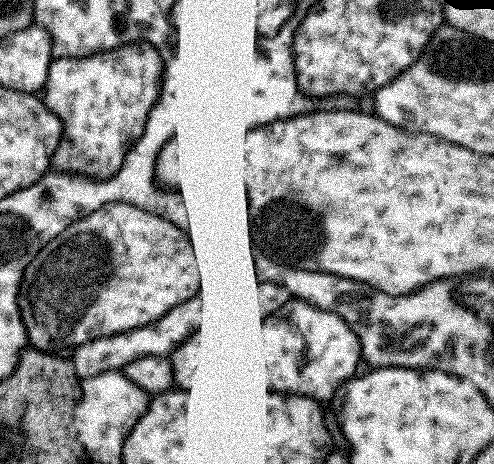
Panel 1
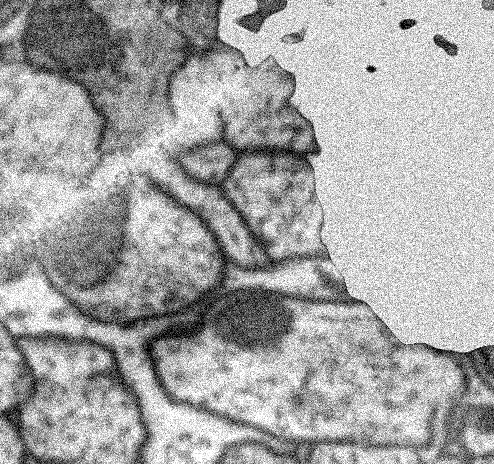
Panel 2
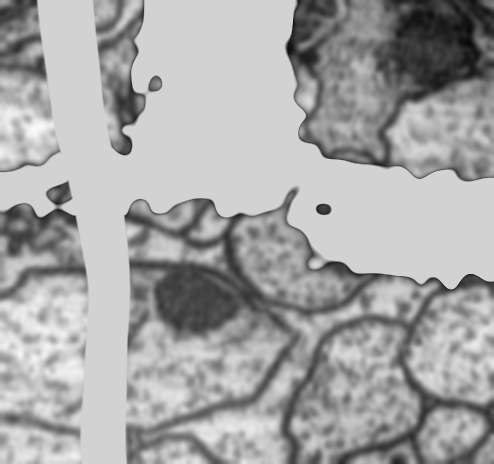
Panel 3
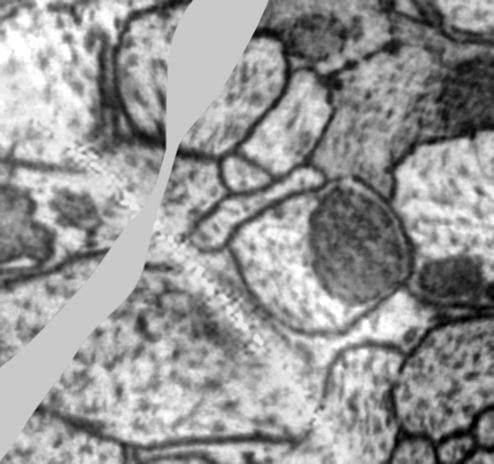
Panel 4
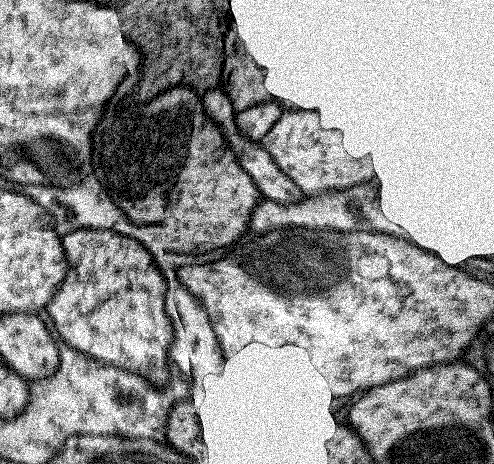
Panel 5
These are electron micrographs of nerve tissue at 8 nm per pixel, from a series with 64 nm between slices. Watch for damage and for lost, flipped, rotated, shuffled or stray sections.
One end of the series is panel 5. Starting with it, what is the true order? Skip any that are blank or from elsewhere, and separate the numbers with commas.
5, 4, 3, 2, 1

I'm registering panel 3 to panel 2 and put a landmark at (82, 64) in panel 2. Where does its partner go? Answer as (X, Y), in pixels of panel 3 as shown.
(404, 77)

